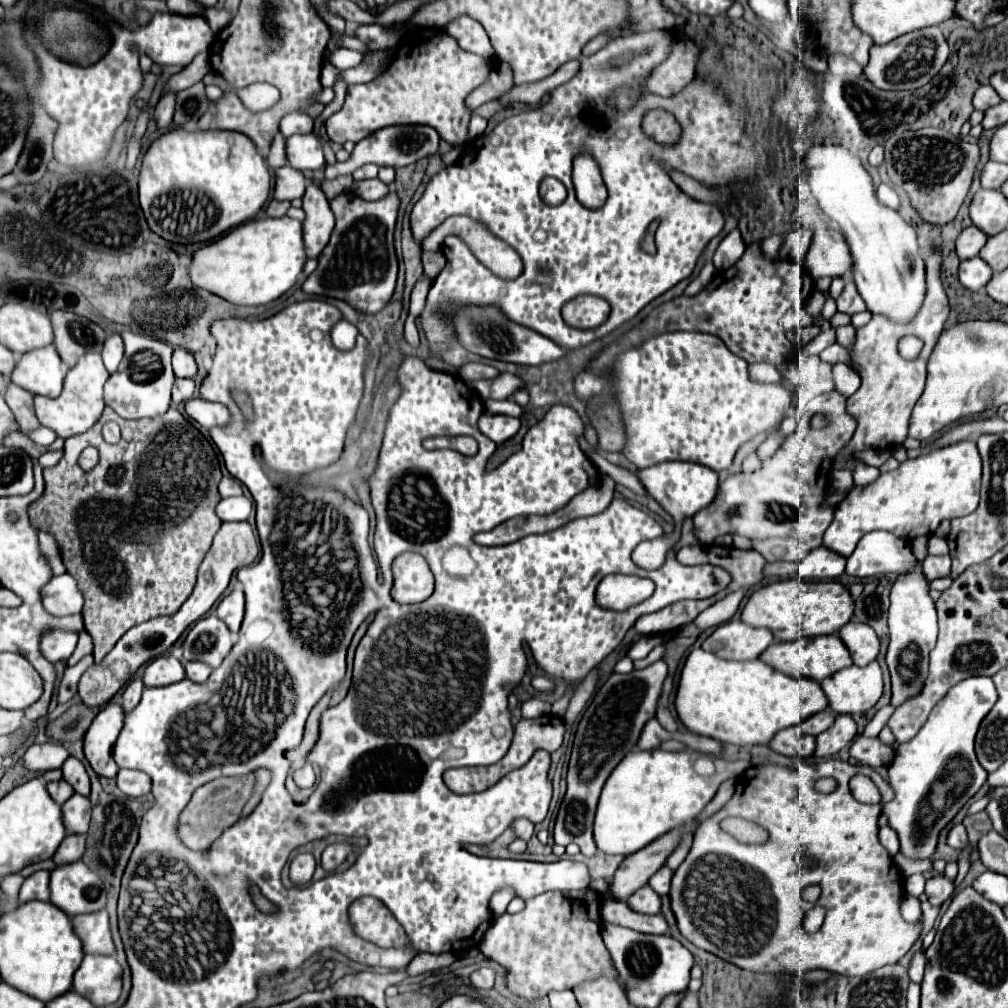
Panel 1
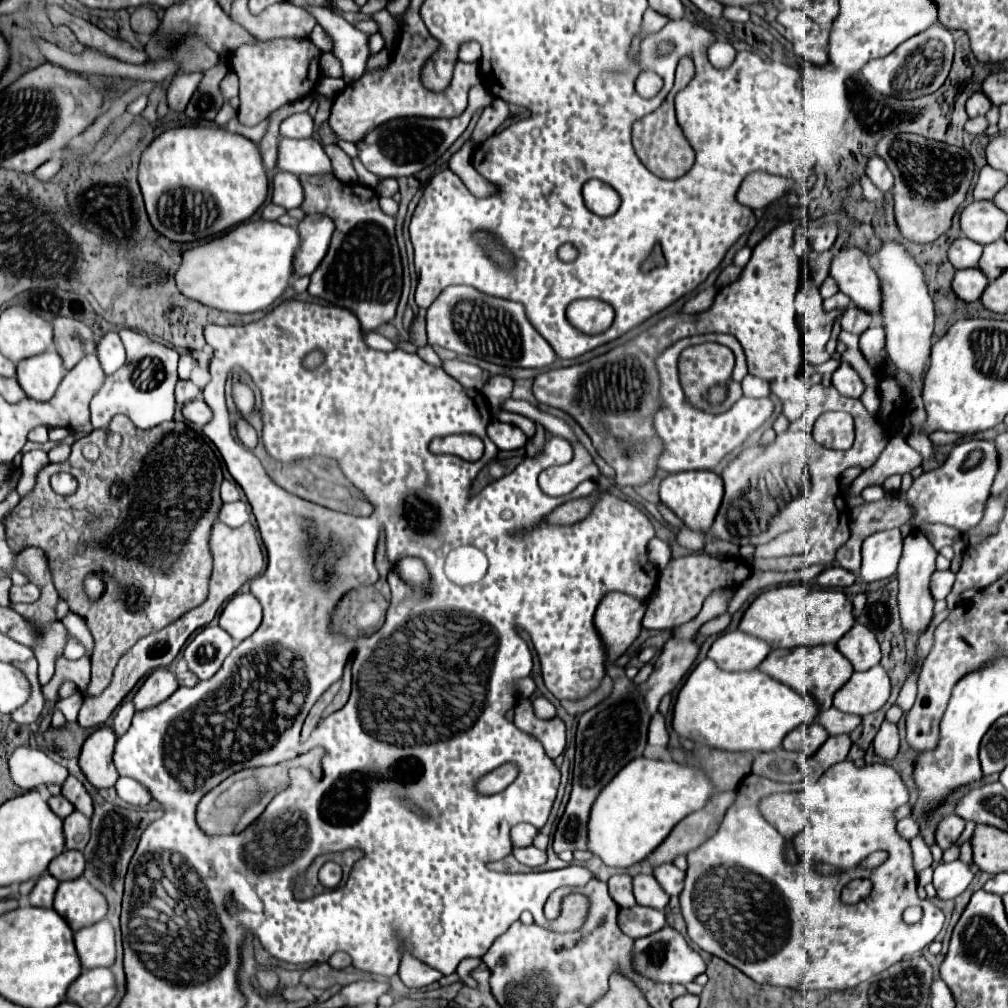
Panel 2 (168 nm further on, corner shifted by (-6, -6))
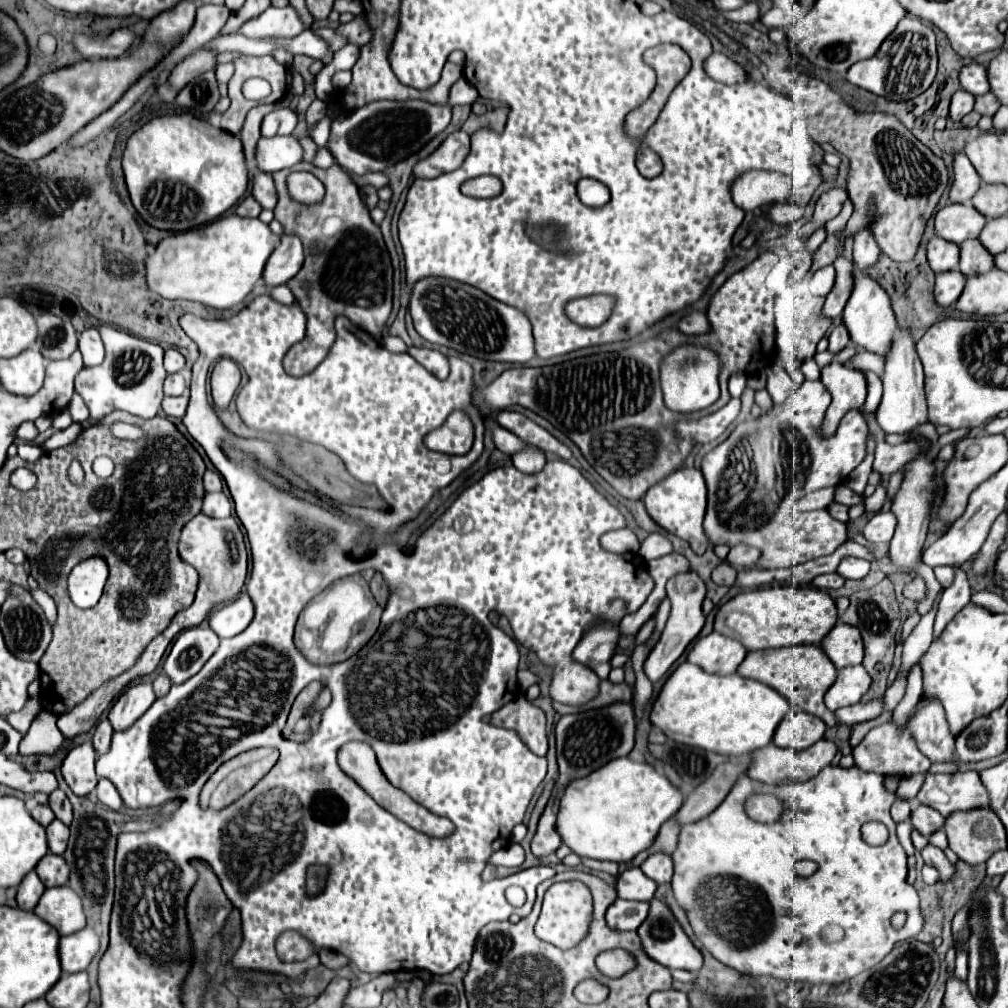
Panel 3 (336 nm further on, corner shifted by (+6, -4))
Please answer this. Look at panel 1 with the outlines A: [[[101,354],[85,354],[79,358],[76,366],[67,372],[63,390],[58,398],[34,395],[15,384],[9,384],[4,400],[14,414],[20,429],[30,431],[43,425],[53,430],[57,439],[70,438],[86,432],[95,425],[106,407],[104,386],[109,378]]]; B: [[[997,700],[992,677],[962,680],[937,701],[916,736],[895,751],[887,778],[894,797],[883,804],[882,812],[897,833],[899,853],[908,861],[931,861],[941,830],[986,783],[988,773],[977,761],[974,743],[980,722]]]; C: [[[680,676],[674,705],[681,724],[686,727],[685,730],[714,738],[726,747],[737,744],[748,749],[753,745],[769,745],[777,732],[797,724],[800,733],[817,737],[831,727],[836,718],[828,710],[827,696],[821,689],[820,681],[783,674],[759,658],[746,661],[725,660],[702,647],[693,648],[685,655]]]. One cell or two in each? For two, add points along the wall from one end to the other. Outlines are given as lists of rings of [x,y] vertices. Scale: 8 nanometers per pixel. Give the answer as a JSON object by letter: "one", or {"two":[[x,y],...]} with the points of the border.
{"A":{"two":[[34,395],[34,414],[40,424]]},"B":"one","C":{"two":[[827,710],[813,713],[798,725]]}}

